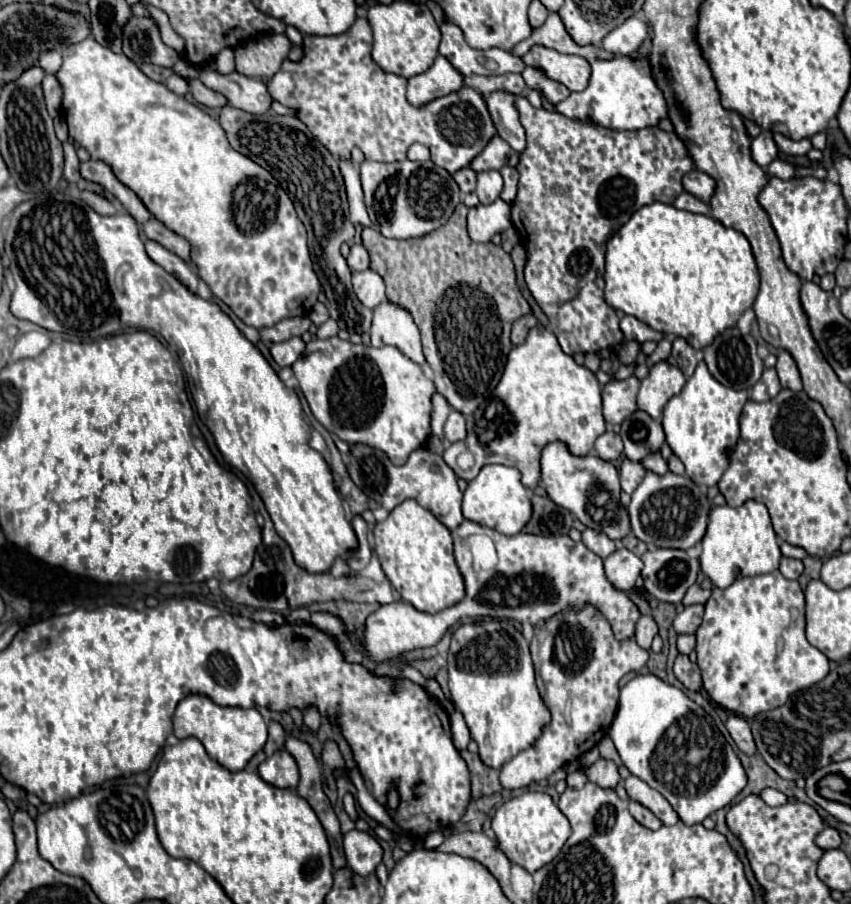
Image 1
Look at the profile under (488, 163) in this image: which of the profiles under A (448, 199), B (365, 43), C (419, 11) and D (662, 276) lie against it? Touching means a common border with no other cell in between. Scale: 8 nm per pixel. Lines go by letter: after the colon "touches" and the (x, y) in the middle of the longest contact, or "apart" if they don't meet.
A: apart
B: touches (482, 149)
C: apart
D: apart

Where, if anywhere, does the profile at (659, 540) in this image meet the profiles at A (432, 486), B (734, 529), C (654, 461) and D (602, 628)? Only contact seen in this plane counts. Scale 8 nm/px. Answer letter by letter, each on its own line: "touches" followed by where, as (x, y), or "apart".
A: apart
B: touches (706, 527)
C: touches (657, 473)
D: apart

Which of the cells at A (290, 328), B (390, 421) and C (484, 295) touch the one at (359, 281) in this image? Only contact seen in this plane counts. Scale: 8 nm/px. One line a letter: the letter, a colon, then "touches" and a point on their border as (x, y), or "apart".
A: apart
B: apart
C: touches (382, 280)

